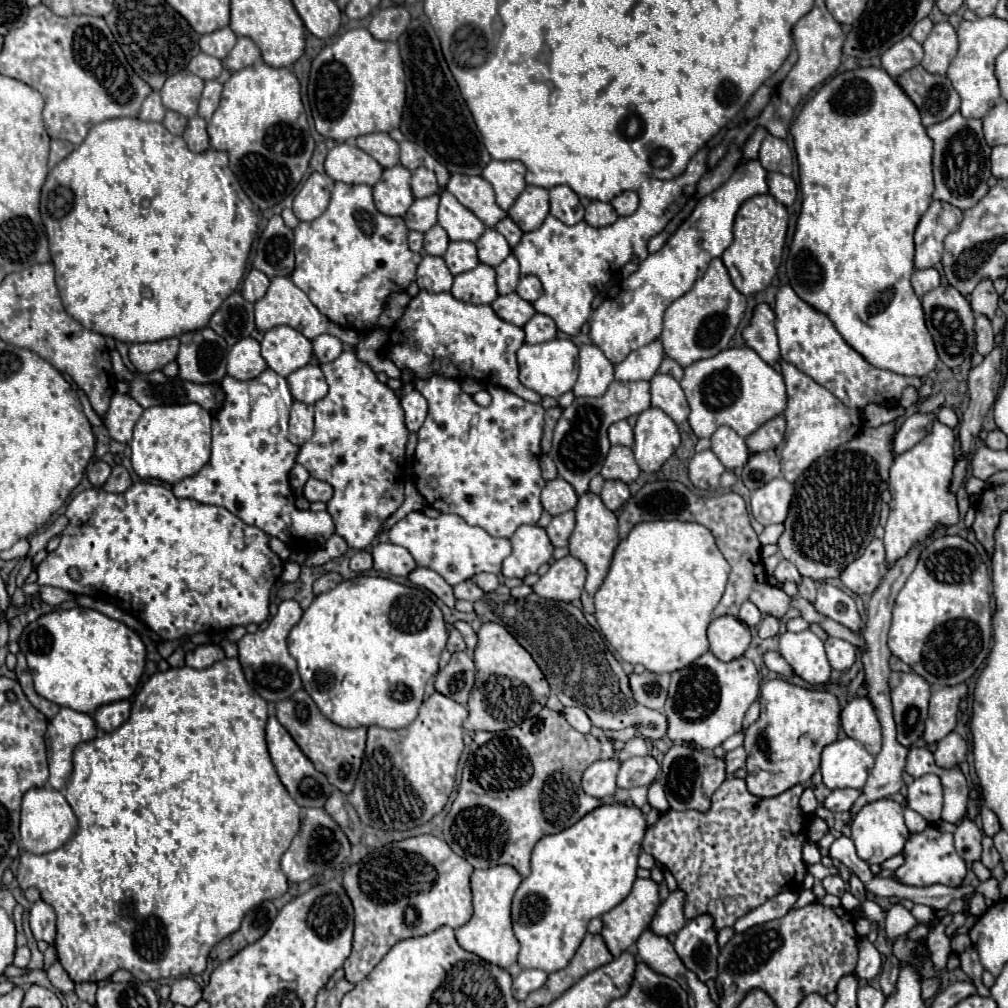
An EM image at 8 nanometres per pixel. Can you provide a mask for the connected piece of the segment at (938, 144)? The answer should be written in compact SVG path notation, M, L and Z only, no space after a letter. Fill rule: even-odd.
M954 112L948 120L938 122L928 130L928 136L934 142L934 200L950 202L960 210L968 210L980 202L980 198L988 190L990 174L990 146L982 134L982 120L962 118L962 114Z

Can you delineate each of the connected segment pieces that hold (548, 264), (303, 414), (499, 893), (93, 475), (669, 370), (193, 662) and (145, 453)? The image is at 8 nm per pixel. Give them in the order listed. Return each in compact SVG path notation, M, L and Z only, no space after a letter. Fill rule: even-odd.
M702 148L688 164L686 172L672 180L656 180L652 178L646 186L638 190L640 206L634 214L618 218L614 224L604 228L592 228L586 222L578 222L574 226L566 226L554 216L548 216L544 224L522 236L520 244L514 248L514 256L520 262L522 276L538 276L542 282L542 296L534 302L534 308L540 314L554 318L558 330L568 336L576 336L584 322L590 318L592 300L598 290L612 278L616 270L620 270L626 262L642 262L648 256L646 244L652 236L660 234L672 216L690 200L696 192L698 180L708 170L706 158L708 148Z
M294 402L290 408L290 442L302 446L314 434L314 406Z
M506 864L488 870L474 870L472 874L474 914L464 926L456 930L456 940L464 950L480 956L484 962L500 966L502 970L508 970L510 964L516 962L520 950L520 944L512 932L512 922L510 922L510 904L520 882L522 882L520 874Z
M104 460L94 462L92 470L88 472L88 480L92 482L92 486L98 486L98 488L108 480L108 476L110 476L110 466Z
M664 358L664 360L662 360L660 372L662 372L662 374L670 374L670 376L674 376L676 380L682 380L682 374L684 374L682 366L680 366L678 362L674 362L672 358Z
M212 644L212 646L198 646L196 650L190 650L186 654L186 666L202 670L202 668L208 668L208 666L212 666L214 662L218 662L222 658L224 658L224 652L222 652L220 646L216 646L216 644Z
M198 404L152 406L150 410L144 410L130 442L134 472L140 478L154 478L168 484L198 474L198 470L210 460L210 422L210 412L202 410Z

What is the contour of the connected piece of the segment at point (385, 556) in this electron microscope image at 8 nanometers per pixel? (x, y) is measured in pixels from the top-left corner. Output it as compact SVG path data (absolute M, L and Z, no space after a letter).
M390 542L376 544L372 548L372 558L374 558L374 570L392 576L406 576L416 568L416 562L410 558L410 552L406 548Z

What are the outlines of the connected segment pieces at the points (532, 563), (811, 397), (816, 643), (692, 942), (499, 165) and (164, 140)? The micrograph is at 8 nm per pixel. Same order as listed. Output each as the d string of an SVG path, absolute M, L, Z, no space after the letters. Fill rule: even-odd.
M520 526L512 542L512 554L502 562L502 574L506 578L526 578L528 574L534 574L542 564L546 564L552 558L554 546L540 526Z
M782 362L782 376L786 380L788 406L784 410L786 440L780 452L780 466L782 466L782 476L788 482L794 482L818 456L854 438L862 430L862 416L858 410L844 406L824 386L816 384L812 378L808 378L788 362Z
M784 632L778 636L780 654L794 672L810 684L824 684L830 678L830 664L824 652L824 642L812 632Z
M700 914L686 922L686 926L676 934L674 948L686 968L698 974L702 982L716 978L716 956L718 956L718 942L716 942L714 918L710 914Z
M490 160L488 166L482 170L482 178L488 180L496 192L496 204L502 210L508 210L514 200L526 188L526 166L522 162L500 162Z
M114 118L114 120L104 120L100 124L94 124L86 140L80 146L76 146L70 156L66 156L58 166L50 170L46 184L42 186L40 212L48 234L52 264L56 268L56 284L66 312L74 320L78 320L84 328L98 334L112 336L128 344L158 342L172 336L182 336L184 332L190 332L190 330L202 330L204 326L208 326L212 314L238 288L244 276L252 240L258 230L258 218L252 210L252 202L240 188L232 170L228 168L226 152L208 150L202 154L194 154L186 148L186 142L182 140L182 136L170 134L160 122L142 122L138 118Z

